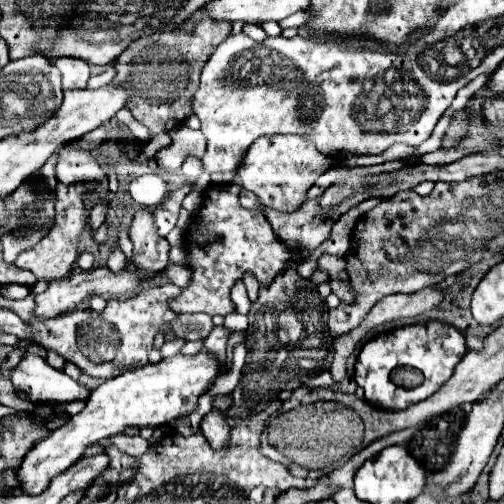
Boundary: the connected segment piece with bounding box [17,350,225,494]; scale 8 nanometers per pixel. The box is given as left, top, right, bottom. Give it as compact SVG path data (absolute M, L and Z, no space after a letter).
M203 350L195 356L177 354L173 358L163 358L157 364L139 366L127 370L125 374L113 380L105 380L105 384L101 384L89 394L87 404L79 414L71 416L65 426L55 430L47 440L43 440L41 444L33 446L33 450L27 452L17 470L21 490L31 494L43 492L45 484L49 484L53 476L65 472L71 464L75 464L89 444L95 444L101 438L121 434L125 432L127 426L157 428L193 412L197 408L197 400L203 394L205 386L213 382L217 374L223 372L225 366L219 364L217 358L213 358L213 354Z

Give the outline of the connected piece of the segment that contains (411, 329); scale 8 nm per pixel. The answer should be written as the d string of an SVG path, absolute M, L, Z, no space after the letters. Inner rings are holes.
M427 322L427 324L397 328L389 334L379 334L377 338L369 340L363 346L355 362L355 380L363 388L365 400L369 400L371 404L383 406L389 410L403 410L409 404L417 400L425 400L425 396L431 396L433 392L437 392L437 388L441 388L441 384L445 384L445 380L449 380L449 376L453 374L453 368L463 358L465 348L467 348L465 336L457 328L443 322ZM397 362L403 362L403 364L397 364ZM397 366L417 368L423 372L425 380L413 388L395 384L391 380L391 372Z

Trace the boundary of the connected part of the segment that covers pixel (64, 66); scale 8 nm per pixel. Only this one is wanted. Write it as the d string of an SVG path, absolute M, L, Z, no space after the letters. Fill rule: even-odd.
M59 58L55 60L55 66L59 68L63 76L63 90L69 88L85 88L89 80L89 64L79 58Z

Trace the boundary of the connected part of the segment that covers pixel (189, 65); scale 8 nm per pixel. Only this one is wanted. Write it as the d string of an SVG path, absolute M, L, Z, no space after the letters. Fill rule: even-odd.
M205 16L195 24L193 32L181 32L181 30L153 32L147 38L141 38L139 42L133 42L123 50L123 54L115 62L117 74L111 80L111 84L113 86L119 84L121 88L125 88L129 92L125 106L131 110L135 120L139 120L149 130L147 140L137 140L137 142L127 140L125 146L129 150L139 150L157 132L167 132L167 130L179 128L193 114L193 96L195 96L195 90L199 88L201 70L207 64L213 50L229 34L231 34L231 22L213 20L213 18ZM141 60L147 60L147 62L143 62L143 68L141 68ZM193 74L197 74L197 76L193 76Z

